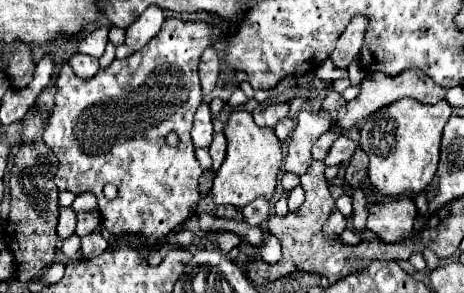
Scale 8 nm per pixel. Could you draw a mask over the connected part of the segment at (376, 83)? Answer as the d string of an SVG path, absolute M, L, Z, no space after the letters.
M408 68L404 70L404 74L398 74L398 76L388 76L388 74L374 74L374 78L370 74L366 74L362 86L360 86L360 94L346 102L340 110L338 110L338 124L342 128L350 128L354 124L358 124L360 120L368 118L372 112L376 112L378 108L382 106L388 106L404 96L408 98L416 98L418 102L422 104L434 104L438 100L442 100L446 96L448 88L446 86L436 86L436 82L432 82L432 78L428 78L428 74L424 74L420 68Z

